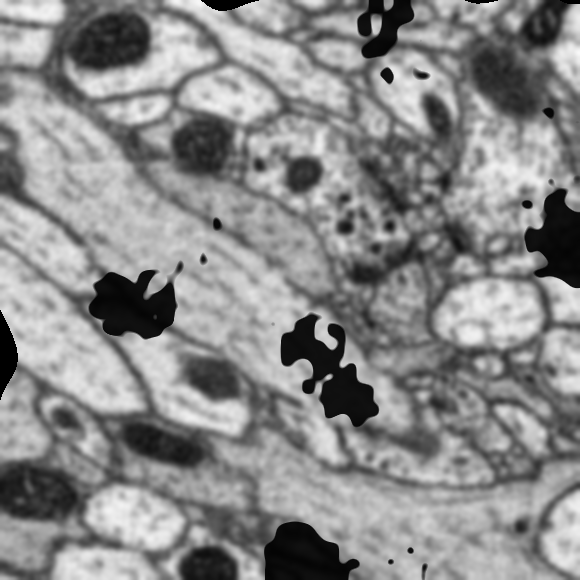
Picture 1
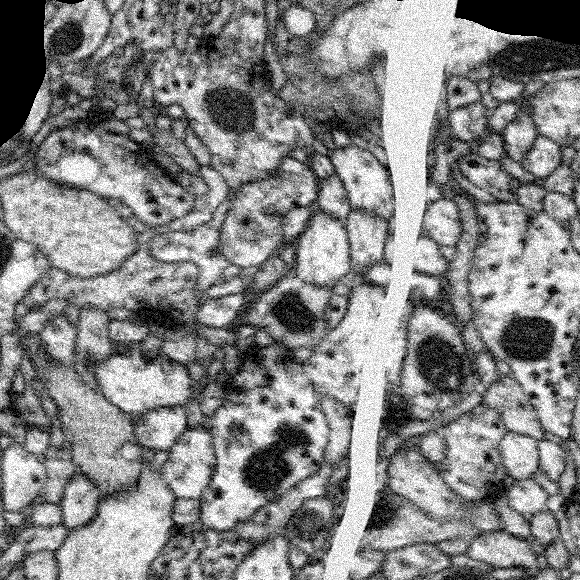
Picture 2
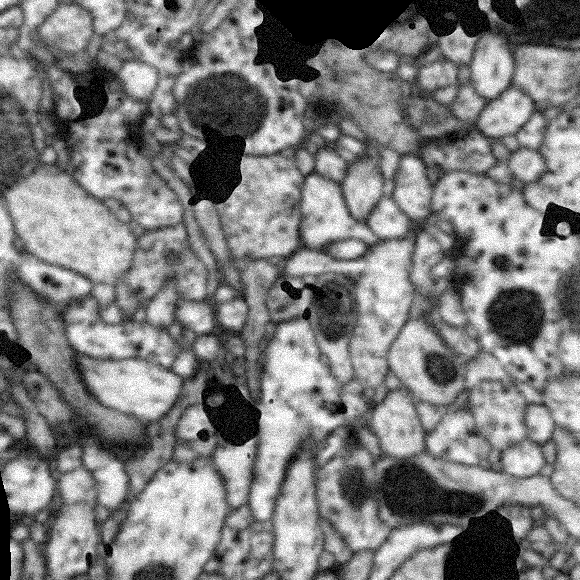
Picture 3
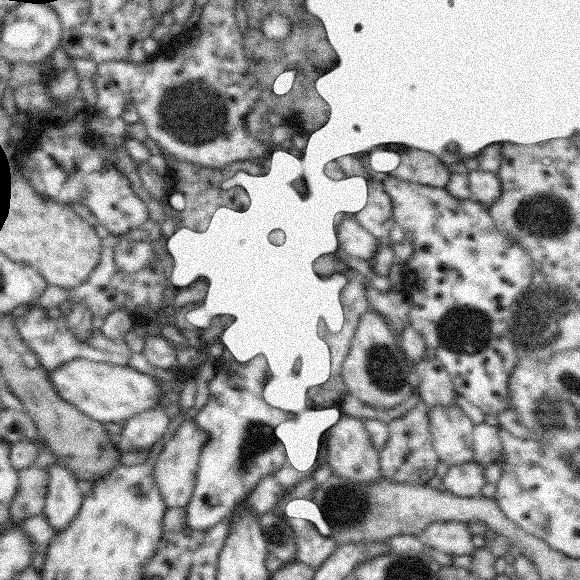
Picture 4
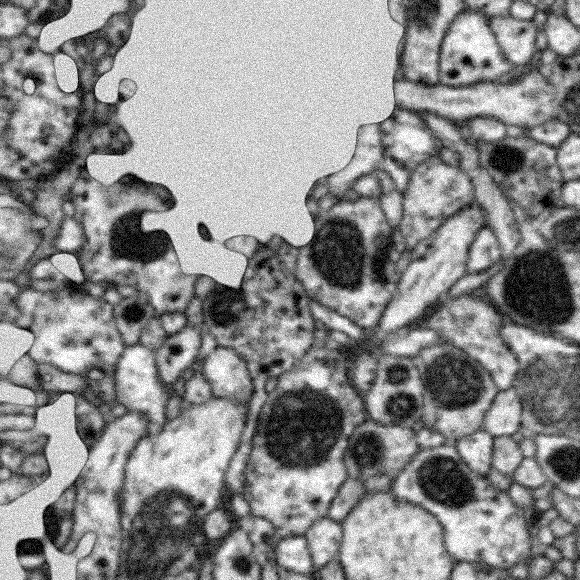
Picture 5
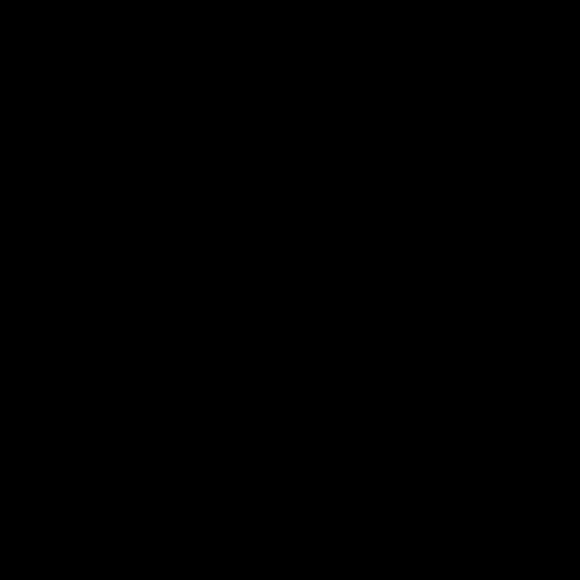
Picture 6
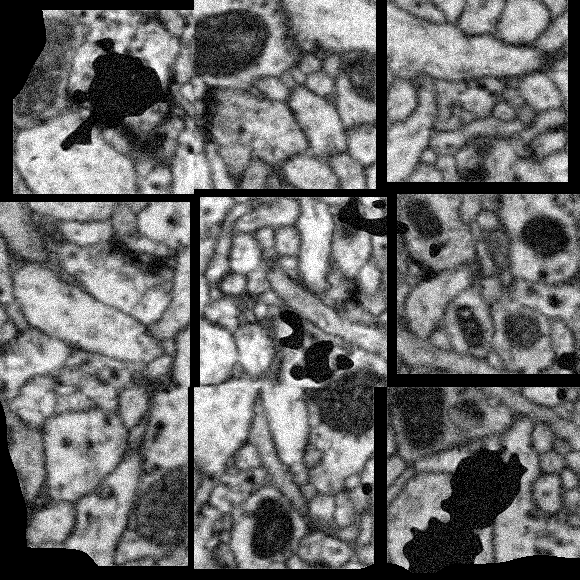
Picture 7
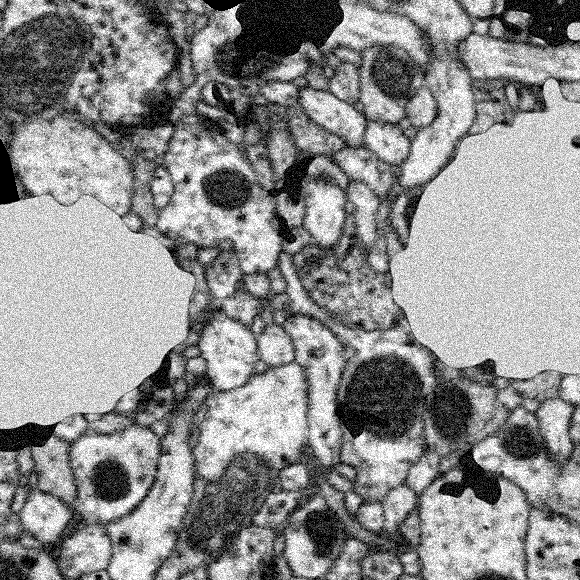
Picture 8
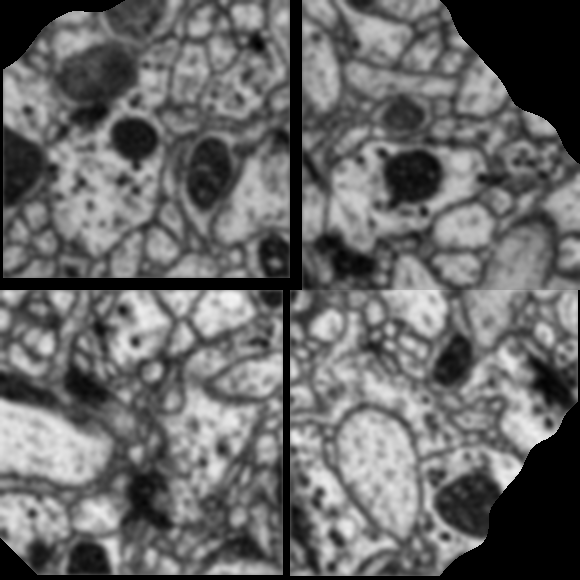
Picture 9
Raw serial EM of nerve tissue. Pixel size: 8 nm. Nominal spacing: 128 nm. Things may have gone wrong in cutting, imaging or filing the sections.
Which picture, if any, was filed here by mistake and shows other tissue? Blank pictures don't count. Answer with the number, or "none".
1

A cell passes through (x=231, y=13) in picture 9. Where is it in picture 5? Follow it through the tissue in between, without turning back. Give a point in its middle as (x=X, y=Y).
(x=503, y=418)

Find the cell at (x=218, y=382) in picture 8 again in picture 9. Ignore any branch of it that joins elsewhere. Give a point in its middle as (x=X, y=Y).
(x=458, y=268)

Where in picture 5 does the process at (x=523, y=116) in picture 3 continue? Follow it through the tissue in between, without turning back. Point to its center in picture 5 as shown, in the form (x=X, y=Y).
(x=469, y=54)

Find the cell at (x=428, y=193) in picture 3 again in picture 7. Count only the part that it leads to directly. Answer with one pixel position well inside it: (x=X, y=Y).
(x=401, y=101)

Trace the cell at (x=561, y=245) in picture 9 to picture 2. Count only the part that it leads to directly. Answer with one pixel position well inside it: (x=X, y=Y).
(x=82, y=501)

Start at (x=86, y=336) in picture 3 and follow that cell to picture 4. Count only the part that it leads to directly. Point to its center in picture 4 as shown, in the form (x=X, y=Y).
(x=49, y=337)

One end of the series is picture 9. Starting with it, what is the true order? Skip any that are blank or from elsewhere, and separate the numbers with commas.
9, 2, 4, 3, 7, 8, 5

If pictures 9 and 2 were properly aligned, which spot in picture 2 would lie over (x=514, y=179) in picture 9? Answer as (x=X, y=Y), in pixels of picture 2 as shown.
(x=181, y=538)

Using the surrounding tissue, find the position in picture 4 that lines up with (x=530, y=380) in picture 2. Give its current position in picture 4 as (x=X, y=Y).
(x=463, y=368)

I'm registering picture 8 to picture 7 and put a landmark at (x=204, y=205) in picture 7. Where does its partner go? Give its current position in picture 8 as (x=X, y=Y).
(x=219, y=211)

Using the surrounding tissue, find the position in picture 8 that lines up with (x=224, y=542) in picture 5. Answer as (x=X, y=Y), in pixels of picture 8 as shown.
(x=301, y=498)

